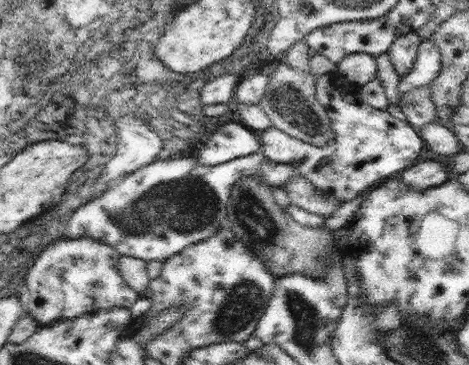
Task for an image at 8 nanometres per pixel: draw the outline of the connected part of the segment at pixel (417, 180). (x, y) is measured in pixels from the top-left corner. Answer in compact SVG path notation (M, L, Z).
M435 160L417 163L413 168L401 172L401 180L407 186L419 190L427 190L439 186L448 181L449 168L443 166L445 162L435 162Z

